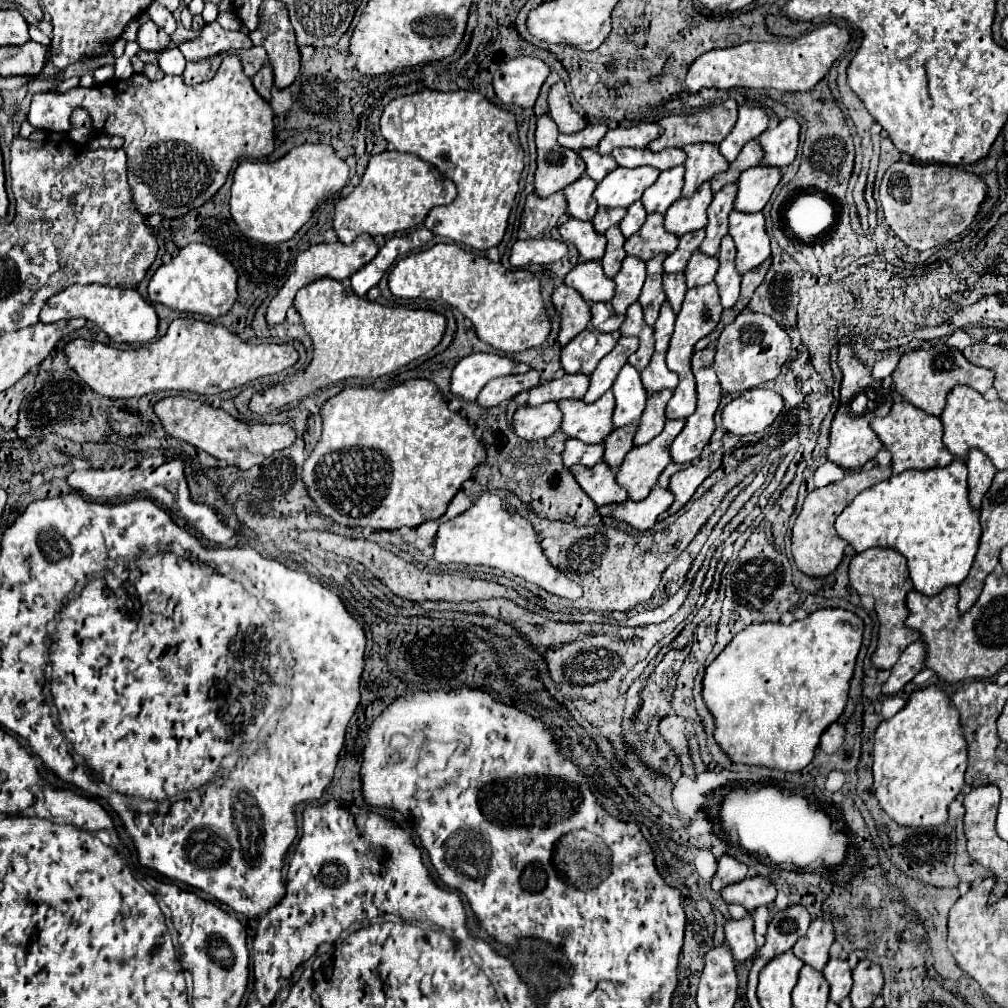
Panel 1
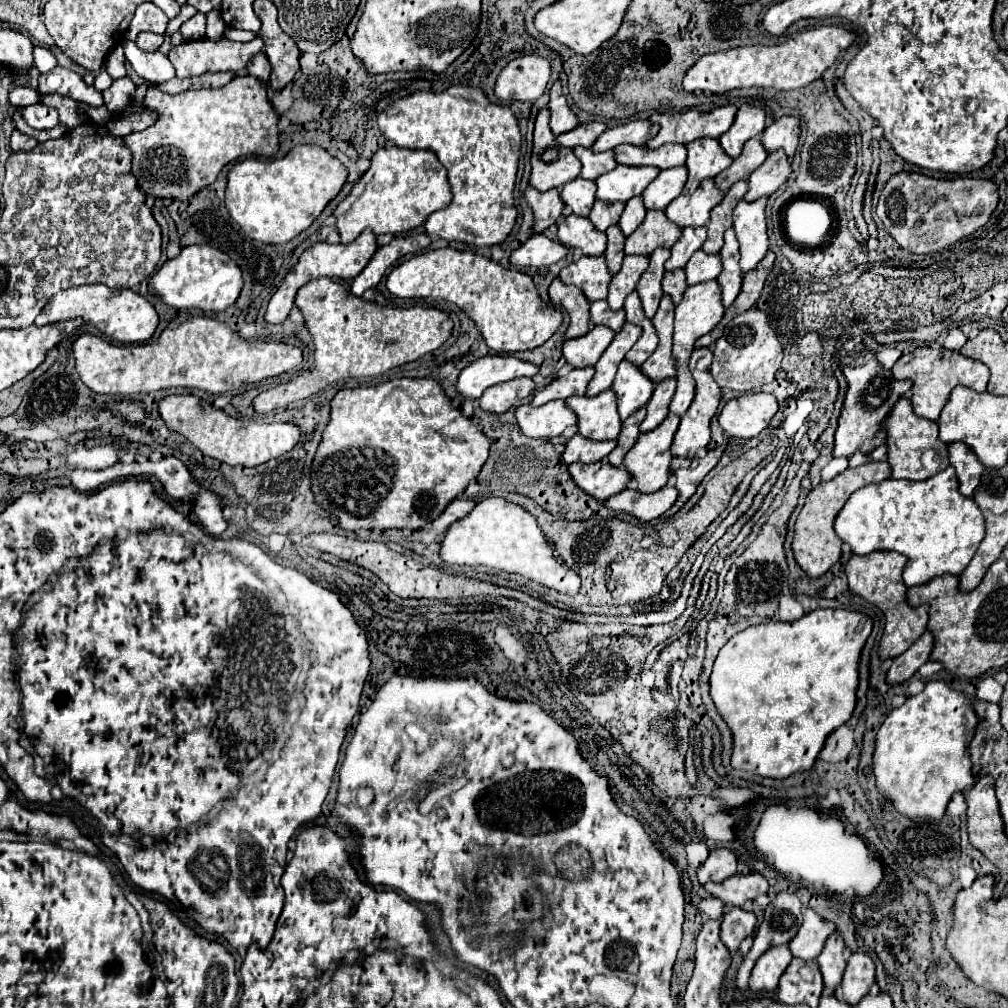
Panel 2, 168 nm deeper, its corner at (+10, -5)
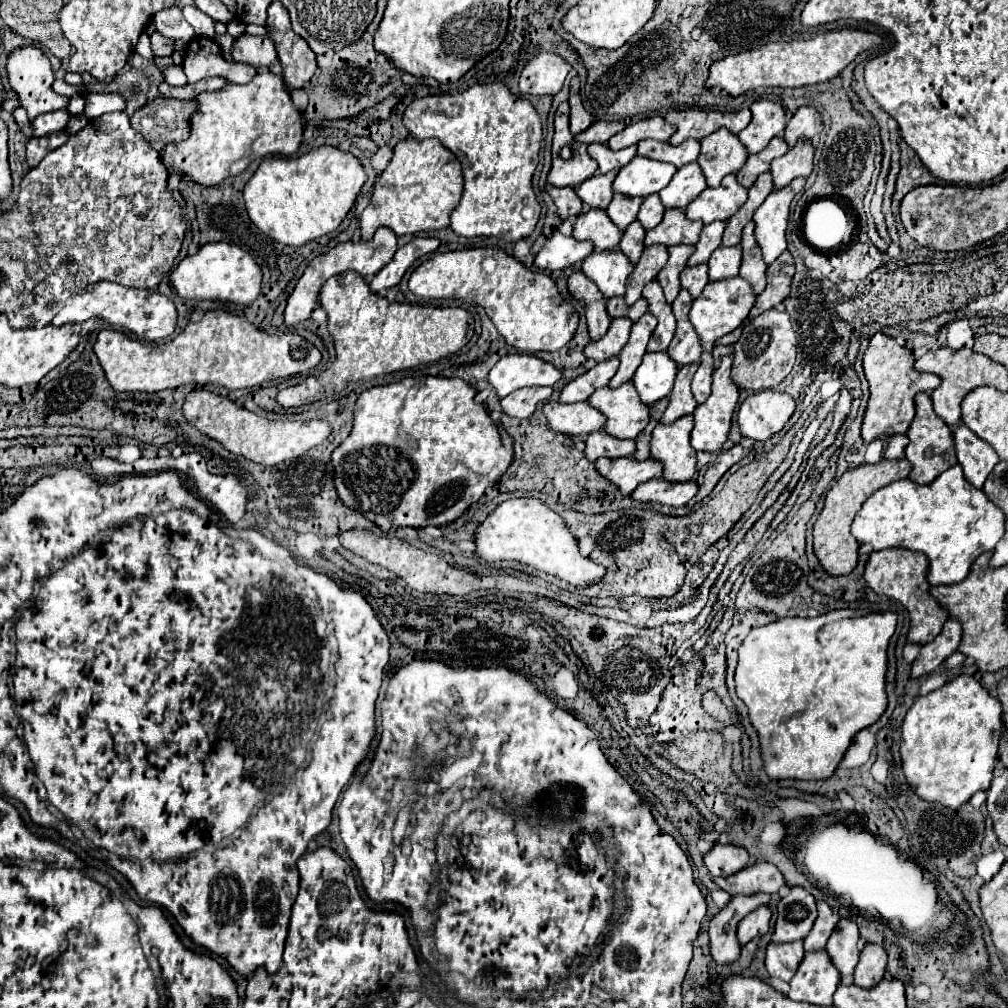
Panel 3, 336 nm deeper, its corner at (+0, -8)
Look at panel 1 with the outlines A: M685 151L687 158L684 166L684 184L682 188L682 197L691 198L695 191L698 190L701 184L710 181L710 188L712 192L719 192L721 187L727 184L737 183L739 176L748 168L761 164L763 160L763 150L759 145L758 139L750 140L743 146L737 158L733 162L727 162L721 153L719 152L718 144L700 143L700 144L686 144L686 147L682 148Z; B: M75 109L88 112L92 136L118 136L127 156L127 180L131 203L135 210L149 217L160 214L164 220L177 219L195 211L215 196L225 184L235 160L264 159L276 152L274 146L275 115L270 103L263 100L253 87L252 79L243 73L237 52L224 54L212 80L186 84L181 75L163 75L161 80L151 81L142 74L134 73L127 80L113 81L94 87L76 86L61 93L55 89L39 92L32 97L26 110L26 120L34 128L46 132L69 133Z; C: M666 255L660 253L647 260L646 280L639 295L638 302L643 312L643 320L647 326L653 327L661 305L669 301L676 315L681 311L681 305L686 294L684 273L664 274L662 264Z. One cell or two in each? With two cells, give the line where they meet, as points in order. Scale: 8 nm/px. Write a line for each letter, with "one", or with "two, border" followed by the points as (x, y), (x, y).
A: two, border (729, 162), (724, 170), (709, 180)
B: one
C: two, border (664, 274), (661, 277), (661, 286), (666, 300)

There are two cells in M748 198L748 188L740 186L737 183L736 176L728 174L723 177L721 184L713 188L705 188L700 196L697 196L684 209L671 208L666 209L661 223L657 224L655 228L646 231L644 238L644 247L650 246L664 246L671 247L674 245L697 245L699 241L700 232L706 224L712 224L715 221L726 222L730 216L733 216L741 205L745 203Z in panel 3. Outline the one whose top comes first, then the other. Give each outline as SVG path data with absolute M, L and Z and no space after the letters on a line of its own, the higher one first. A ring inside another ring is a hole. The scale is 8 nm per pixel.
M728 174L719 186L705 188L684 208L684 214L687 220L699 221L704 225L715 221L726 222L747 198L748 188L740 186L735 175Z
M666 209L661 223L646 231L644 247L697 245L703 228L703 223L687 220L684 209Z

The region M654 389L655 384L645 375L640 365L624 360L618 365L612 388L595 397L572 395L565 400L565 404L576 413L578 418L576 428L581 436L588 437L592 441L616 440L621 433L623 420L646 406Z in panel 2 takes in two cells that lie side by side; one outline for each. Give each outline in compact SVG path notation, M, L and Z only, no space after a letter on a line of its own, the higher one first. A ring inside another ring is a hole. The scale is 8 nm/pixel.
M624 360L618 365L612 389L617 395L619 416L625 420L626 417L646 406L655 384L645 375L640 365Z
M612 388L595 397L572 395L565 404L576 413L577 432L592 441L616 440L623 426Z

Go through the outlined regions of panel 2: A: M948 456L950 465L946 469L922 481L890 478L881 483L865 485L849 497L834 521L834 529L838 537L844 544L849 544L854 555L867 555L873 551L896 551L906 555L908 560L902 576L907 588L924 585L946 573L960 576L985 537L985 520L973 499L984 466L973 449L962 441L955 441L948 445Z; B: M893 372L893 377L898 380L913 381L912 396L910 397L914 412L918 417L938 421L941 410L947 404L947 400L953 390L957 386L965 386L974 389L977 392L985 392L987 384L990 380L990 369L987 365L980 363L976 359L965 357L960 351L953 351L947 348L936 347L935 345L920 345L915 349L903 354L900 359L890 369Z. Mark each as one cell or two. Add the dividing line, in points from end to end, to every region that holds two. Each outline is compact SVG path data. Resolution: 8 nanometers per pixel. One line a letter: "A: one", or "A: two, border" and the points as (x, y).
A: two, border (950, 465), (955, 471), (958, 490), (972, 498)
B: one

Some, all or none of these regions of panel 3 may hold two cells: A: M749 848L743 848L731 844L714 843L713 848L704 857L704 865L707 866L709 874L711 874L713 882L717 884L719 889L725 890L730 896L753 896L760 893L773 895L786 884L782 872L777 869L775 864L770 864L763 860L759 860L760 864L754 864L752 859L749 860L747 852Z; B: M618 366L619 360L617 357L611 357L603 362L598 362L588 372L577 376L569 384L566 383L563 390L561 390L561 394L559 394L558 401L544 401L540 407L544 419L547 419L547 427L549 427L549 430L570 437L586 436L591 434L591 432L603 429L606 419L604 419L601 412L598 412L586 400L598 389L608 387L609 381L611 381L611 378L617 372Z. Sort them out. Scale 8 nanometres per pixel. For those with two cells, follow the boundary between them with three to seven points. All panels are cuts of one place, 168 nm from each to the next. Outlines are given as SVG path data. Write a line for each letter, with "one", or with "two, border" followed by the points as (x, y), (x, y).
A: two, border (751, 863), (730, 875), (712, 878)
B: two, border (558, 401), (561, 403), (585, 401)

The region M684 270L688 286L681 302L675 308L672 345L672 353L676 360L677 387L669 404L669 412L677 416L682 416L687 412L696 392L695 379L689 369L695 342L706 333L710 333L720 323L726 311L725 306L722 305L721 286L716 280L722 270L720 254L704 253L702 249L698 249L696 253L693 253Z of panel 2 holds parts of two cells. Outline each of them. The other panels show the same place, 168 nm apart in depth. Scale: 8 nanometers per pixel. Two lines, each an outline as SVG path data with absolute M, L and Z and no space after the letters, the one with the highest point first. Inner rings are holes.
M698 249L696 253L693 253L684 270L688 286L716 280L722 270L721 256L704 253L702 249Z
M717 280L705 281L701 284L687 286L681 302L676 305L674 313L674 332L672 353L676 360L677 387L669 404L669 412L682 416L693 401L696 384L689 369L690 357L694 351L695 342L706 333L710 333L720 323L726 308L722 305L722 290Z

